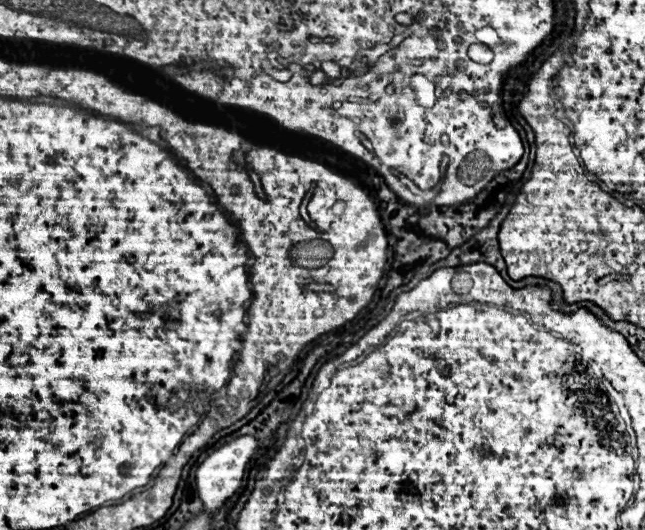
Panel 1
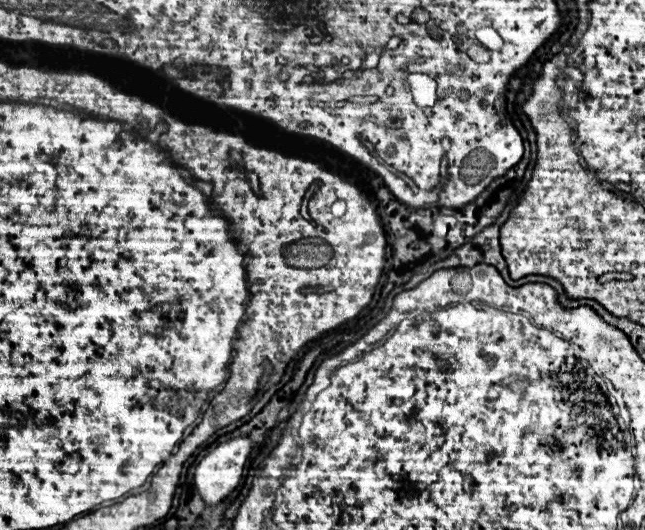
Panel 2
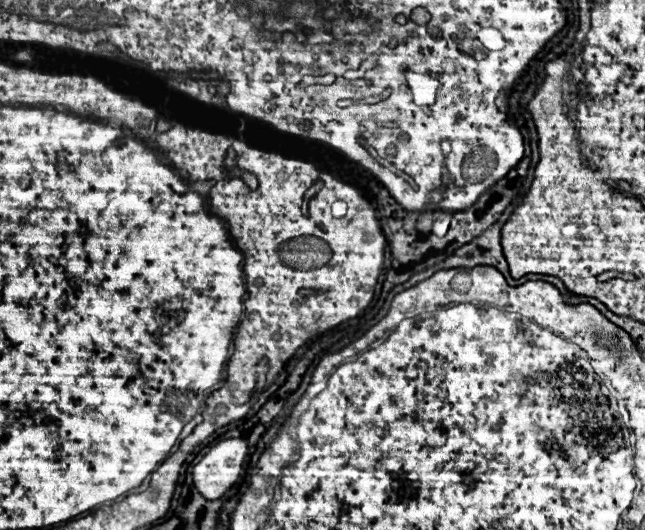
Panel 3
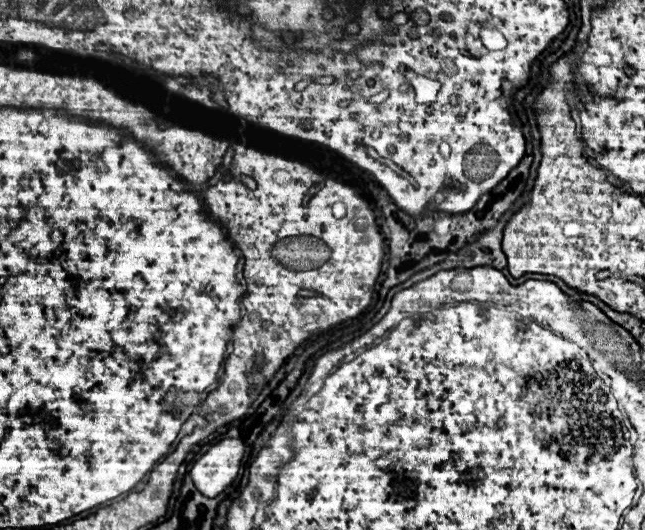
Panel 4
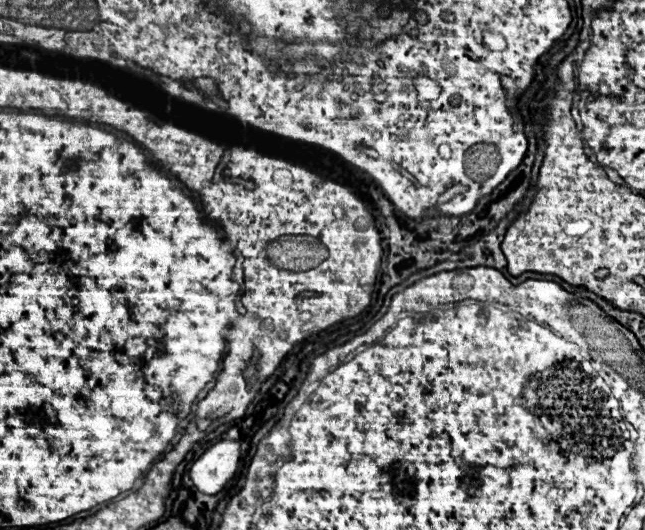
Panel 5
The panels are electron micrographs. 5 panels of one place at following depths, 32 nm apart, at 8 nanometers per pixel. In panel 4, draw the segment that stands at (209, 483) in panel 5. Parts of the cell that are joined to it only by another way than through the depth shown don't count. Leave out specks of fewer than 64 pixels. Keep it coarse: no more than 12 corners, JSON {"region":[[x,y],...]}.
{"region":[[224,439],[192,466],[206,498],[237,481],[245,457],[241,439]]}

